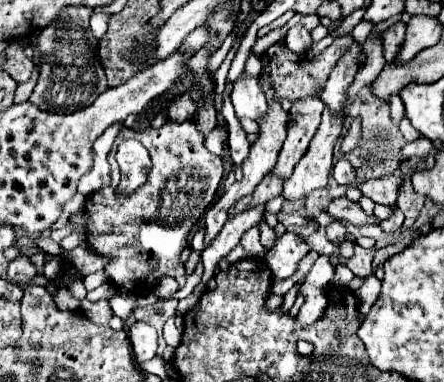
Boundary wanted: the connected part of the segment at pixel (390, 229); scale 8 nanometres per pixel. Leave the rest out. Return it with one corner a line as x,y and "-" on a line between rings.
396,207
396,211
392,213
392,217
388,217
386,221
382,221
382,231
386,231
386,233
396,233
396,231
400,231
402,229
402,223
404,223
404,215
398,211
398,207

